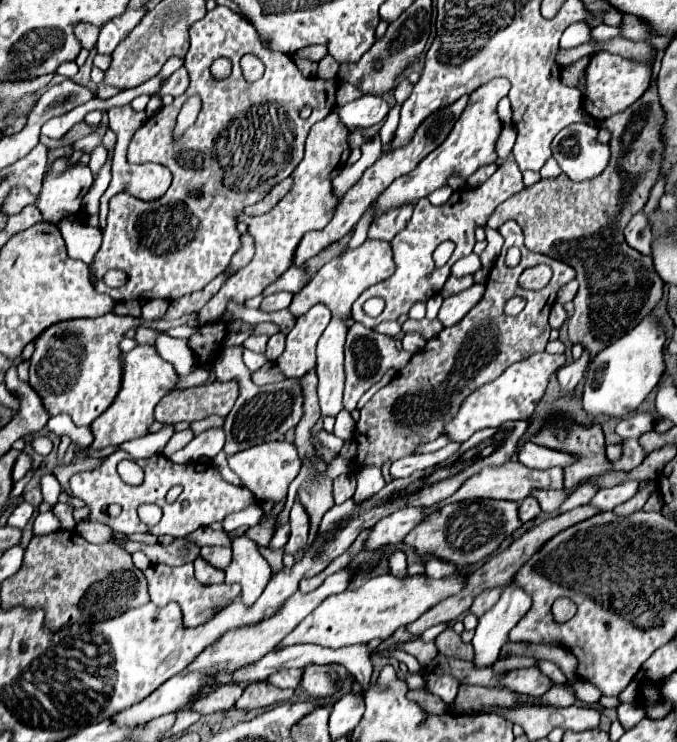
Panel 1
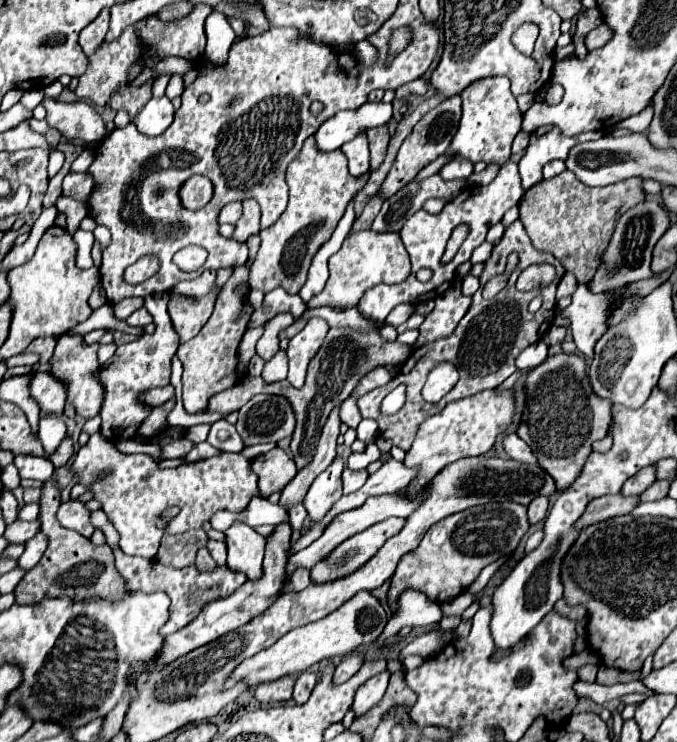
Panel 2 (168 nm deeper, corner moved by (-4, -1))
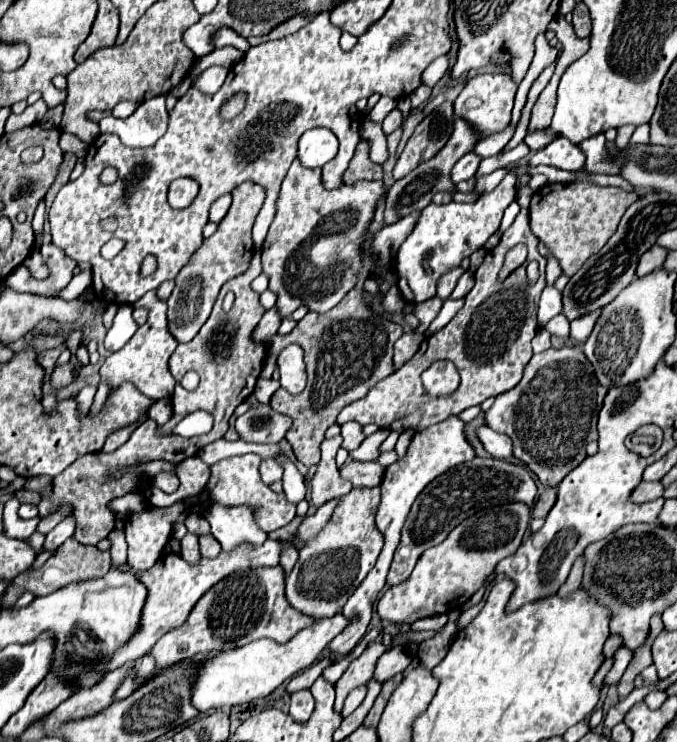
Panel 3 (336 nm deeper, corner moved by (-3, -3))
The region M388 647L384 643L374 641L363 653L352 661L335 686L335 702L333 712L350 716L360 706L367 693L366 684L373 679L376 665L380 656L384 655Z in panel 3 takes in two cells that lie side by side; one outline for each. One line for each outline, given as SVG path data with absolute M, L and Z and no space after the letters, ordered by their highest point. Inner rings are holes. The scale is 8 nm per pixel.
M374 641L370 643L363 653L352 661L347 667L344 674L339 678L335 686L335 702L333 712L340 714L345 699L352 689L366 685L370 679L373 679L376 665L380 660L380 656L384 655L388 647L384 643Z
M361 685L360 687L356 687L356 689L352 689L347 698L345 699L344 706L342 706L342 711L340 711L340 714L342 714L343 717L350 716L355 709L357 709L360 706L360 703L362 703L364 697L366 696L368 688L366 685Z

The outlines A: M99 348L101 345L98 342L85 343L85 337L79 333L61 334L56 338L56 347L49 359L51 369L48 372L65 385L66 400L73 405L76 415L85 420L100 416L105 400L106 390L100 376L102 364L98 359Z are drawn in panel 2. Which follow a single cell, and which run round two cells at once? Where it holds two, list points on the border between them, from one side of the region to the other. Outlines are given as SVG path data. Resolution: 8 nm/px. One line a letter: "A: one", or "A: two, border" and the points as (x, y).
A: one

